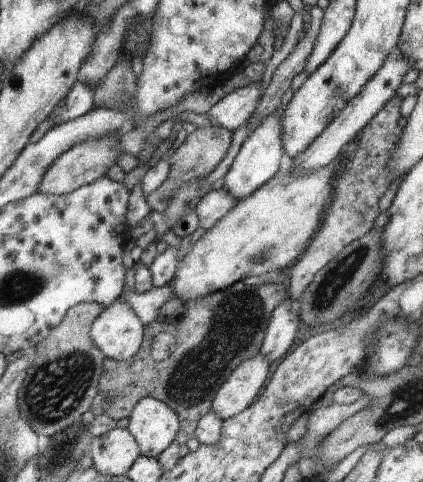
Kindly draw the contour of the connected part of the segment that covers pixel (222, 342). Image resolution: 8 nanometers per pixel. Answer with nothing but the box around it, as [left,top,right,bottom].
[91,279,287,437]

